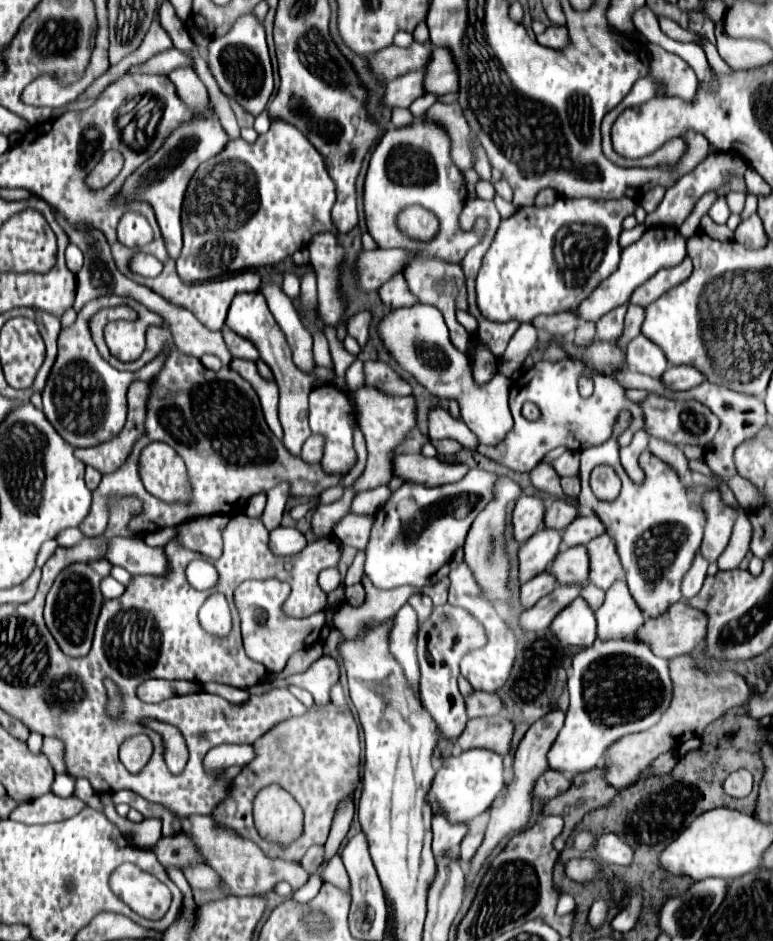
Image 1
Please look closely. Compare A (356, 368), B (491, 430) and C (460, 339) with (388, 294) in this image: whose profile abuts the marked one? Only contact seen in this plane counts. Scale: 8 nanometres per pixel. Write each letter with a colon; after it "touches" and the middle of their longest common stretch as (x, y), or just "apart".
A: apart
B: touches (405, 306)
C: touches (408, 288)

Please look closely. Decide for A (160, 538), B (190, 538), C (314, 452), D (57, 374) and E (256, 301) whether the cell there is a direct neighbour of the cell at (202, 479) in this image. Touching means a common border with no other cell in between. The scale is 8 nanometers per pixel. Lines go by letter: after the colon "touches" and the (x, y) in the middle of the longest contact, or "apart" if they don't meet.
A: touches (160, 529)
B: touches (202, 516)
C: touches (308, 461)
D: touches (161, 366)
E: touches (287, 449)

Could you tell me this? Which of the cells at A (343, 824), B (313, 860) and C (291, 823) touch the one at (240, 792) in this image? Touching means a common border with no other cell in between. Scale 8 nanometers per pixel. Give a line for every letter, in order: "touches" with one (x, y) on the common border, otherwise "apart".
A: touches (334, 815)
B: touches (309, 848)
C: touches (298, 804)

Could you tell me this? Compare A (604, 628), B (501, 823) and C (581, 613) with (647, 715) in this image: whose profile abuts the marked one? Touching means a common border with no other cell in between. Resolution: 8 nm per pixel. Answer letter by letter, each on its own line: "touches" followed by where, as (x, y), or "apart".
A: touches (615, 639)
B: touches (554, 741)
C: touches (587, 646)

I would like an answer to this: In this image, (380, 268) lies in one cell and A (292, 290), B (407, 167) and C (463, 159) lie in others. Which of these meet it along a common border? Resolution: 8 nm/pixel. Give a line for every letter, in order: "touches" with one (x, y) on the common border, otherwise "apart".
A: apart
B: touches (398, 247)
C: apart

